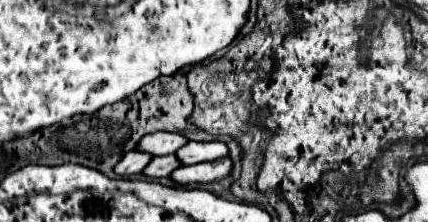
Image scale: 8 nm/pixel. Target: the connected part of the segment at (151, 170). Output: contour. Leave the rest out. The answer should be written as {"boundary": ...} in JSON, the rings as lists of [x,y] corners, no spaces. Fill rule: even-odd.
{"boundary":[[[167,154],[167,156],[157,156],[151,160],[151,164],[143,170],[147,176],[151,178],[161,178],[161,176],[169,176],[175,168],[179,168],[181,162],[175,154]]]}

